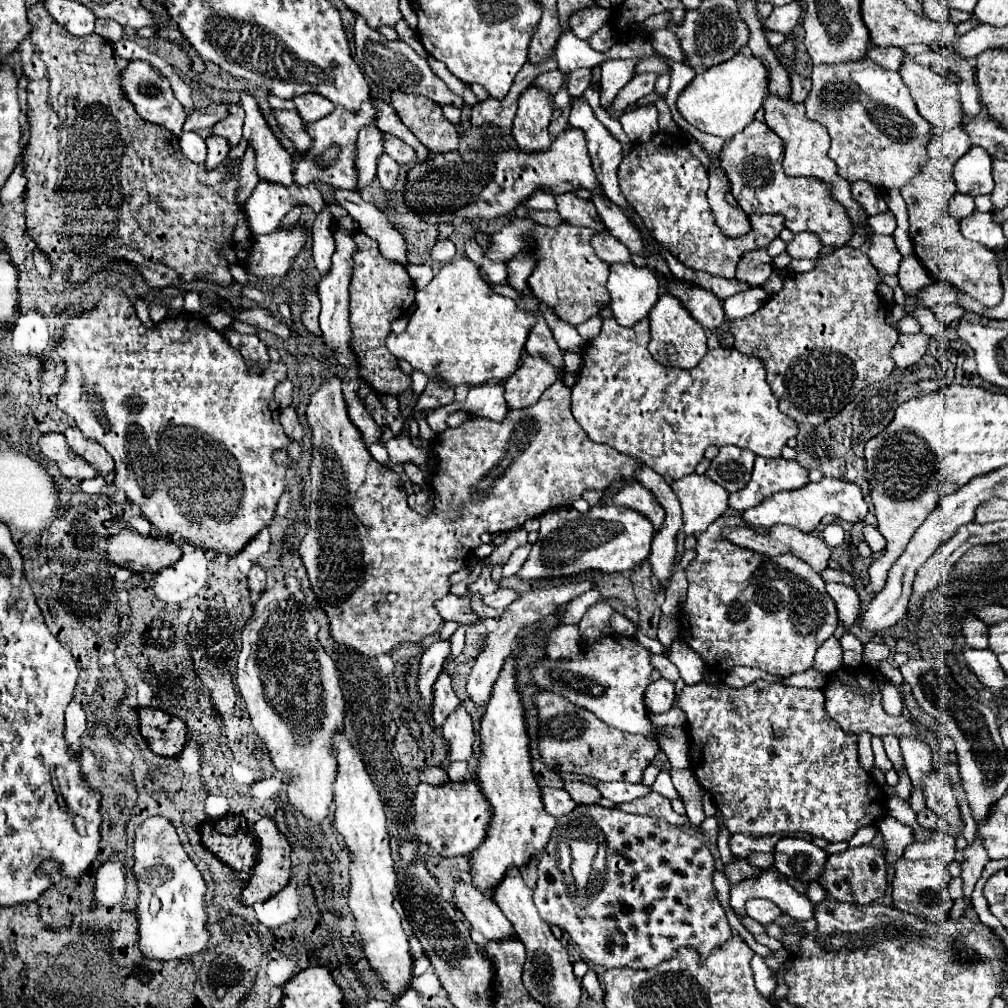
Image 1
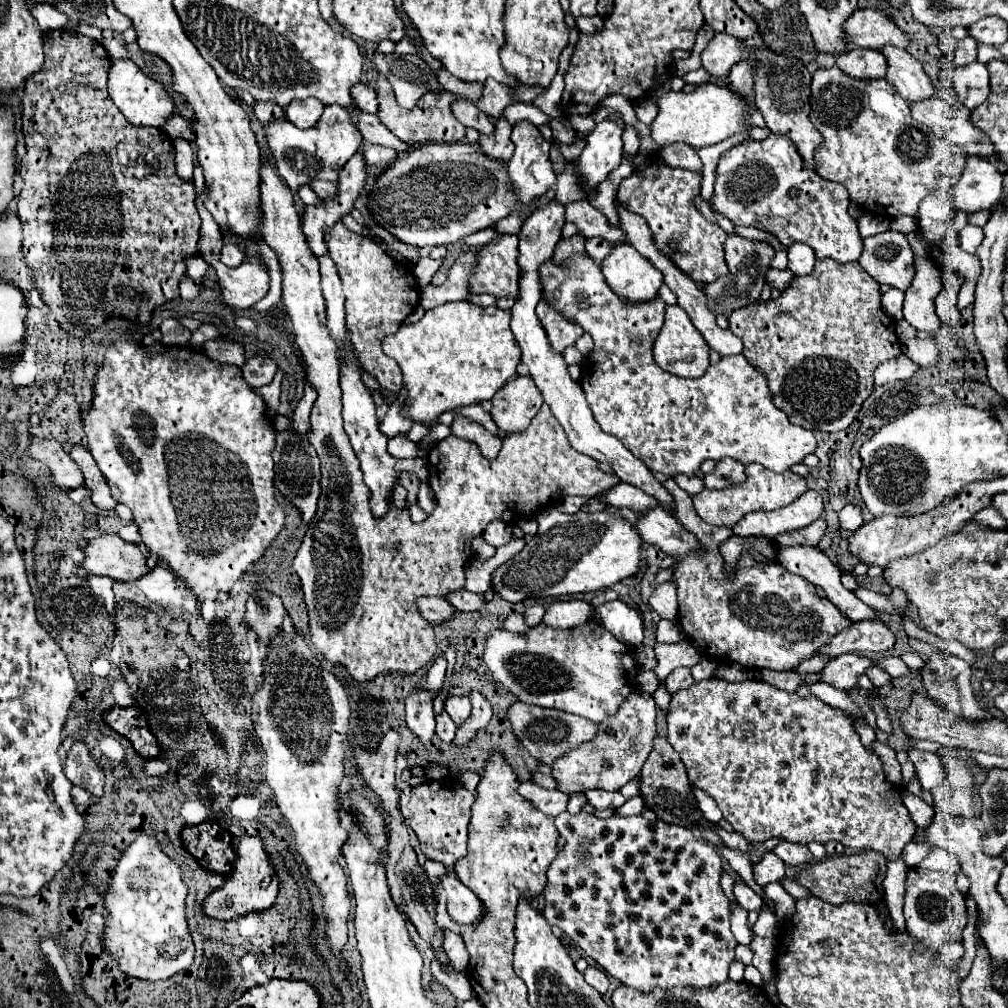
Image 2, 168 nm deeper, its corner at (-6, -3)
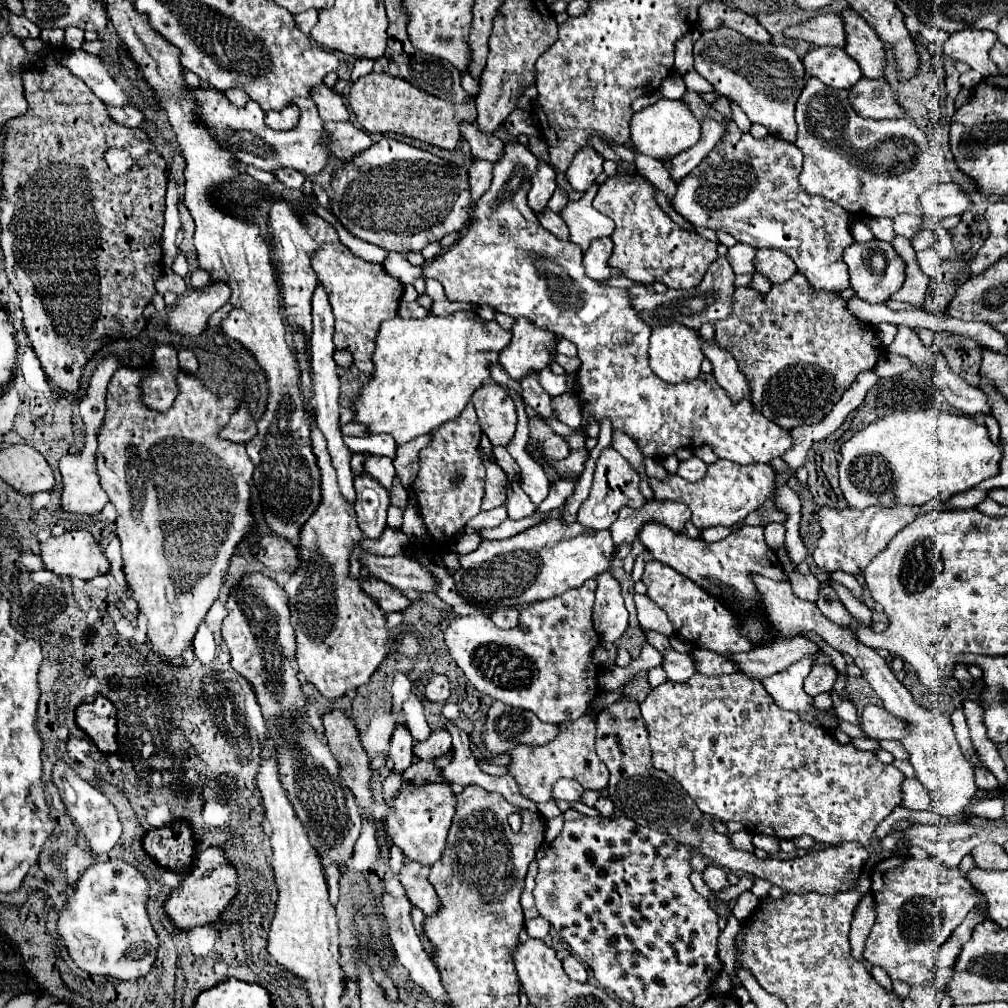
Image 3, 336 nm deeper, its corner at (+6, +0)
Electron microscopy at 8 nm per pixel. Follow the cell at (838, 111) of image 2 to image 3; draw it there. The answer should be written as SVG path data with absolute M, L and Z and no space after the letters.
M808 78L798 102L796 146L804 152L800 184L808 194L820 194L840 204L850 214L886 216L916 214L944 222L920 206L920 194L930 186L952 182L944 152L934 146L914 120L872 120L858 116L850 104L850 90L826 88L822 80Z

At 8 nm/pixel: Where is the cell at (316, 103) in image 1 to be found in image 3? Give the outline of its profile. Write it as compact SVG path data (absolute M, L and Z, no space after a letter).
M296 104L286 106L284 110L270 110L266 112L266 124L274 130L290 130L298 124L300 118L300 110L296 108Z

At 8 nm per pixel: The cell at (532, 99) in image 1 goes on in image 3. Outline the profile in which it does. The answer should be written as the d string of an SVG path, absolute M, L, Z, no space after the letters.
M518 140L504 142L502 160L494 166L494 178L486 194L476 200L474 220L460 236L456 246L450 246L442 252L436 260L426 266L412 266L404 254L386 252L384 268L390 276L398 278L402 284L412 284L416 276L436 278L442 282L446 298L454 302L468 302L468 304L490 304L494 310L510 314L514 318L526 316L534 324L554 332L560 338L568 338L578 348L580 370L576 372L576 380L580 386L578 400L582 418L594 416L600 424L604 418L612 422L614 430L628 434L642 452L652 460L662 460L674 456L680 448L702 448L710 446L718 458L726 458L738 464L756 464L764 462L770 464L774 458L782 458L782 452L790 450L794 438L790 430L766 420L760 412L752 408L750 400L730 400L712 374L700 372L698 378L690 382L670 384L660 380L652 368L648 366L648 338L650 326L638 316L632 306L630 294L624 288L612 288L604 282L590 280L584 274L582 266L582 248L570 240L558 240L554 234L546 232L530 206L526 204L526 196L530 190L530 178L538 170L538 158L530 152L528 146L520 144Z

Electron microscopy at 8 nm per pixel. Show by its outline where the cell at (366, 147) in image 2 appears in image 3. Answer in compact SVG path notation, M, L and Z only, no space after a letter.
M326 122L326 132L332 134L332 154L348 162L354 160L358 152L364 152L366 148L370 148L370 144L374 144L372 136L366 130L356 128L350 122Z

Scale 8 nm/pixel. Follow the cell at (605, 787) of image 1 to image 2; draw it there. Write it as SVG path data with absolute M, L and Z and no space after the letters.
M590 789L584 793L588 803L596 809L596 811L602 811L602 809L616 809L620 807L626 799L618 793L618 791L602 791L602 789Z

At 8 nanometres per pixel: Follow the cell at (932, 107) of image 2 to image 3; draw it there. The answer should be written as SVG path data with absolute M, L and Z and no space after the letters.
M862 76L856 86L850 88L850 102L858 114L866 118L906 118L896 92L884 78L872 80Z

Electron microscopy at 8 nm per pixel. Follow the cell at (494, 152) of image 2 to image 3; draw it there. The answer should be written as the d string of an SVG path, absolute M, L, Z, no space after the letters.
M472 158L468 174L470 174L470 190L472 190L472 198L474 200L478 200L488 190L492 168L494 168L494 164L490 164L488 160Z

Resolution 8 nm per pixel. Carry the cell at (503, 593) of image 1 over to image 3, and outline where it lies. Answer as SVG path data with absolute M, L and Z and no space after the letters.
M362 554L360 562L368 566L368 570L374 572L376 578L400 588L406 594L416 596L422 592L436 592L438 588L438 578L418 560L410 560L404 554L392 558Z

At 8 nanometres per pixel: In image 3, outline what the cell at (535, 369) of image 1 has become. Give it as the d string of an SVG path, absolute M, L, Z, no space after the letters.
M486 382L472 394L472 404L490 442L506 446L514 436L518 422L516 404L508 390L496 382Z

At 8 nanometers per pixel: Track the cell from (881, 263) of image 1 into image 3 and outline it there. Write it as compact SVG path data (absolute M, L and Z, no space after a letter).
M870 240L866 244L854 242L844 252L844 262L850 268L850 286L856 290L856 296L868 302L886 302L894 292L898 292L906 278L906 266L900 254L894 250L890 242L884 240Z

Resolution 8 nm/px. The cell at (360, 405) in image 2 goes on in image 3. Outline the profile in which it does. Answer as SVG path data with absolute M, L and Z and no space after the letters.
M366 470L354 476L354 488L354 510L358 516L358 526L368 538L378 538L386 526L386 510L390 506L388 490Z

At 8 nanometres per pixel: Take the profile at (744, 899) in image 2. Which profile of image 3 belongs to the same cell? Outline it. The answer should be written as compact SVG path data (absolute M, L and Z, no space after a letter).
M710 864L710 866L704 870L702 878L704 878L704 882L706 882L714 892L722 892L722 890L728 890L728 888L732 886L732 884L728 882L726 872L724 872L722 868L714 866L714 864Z

